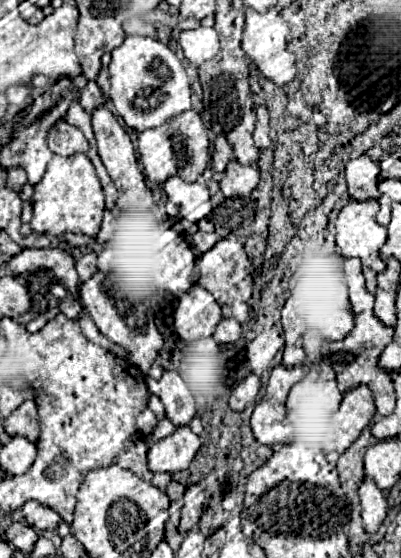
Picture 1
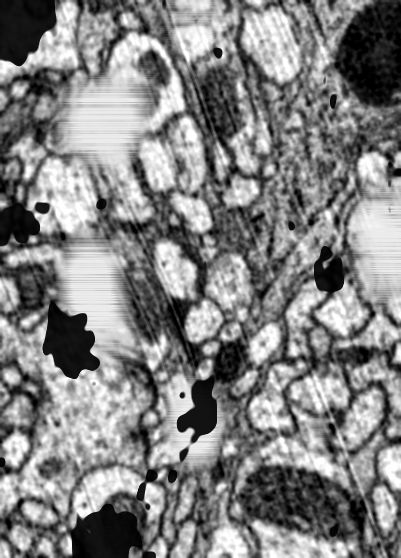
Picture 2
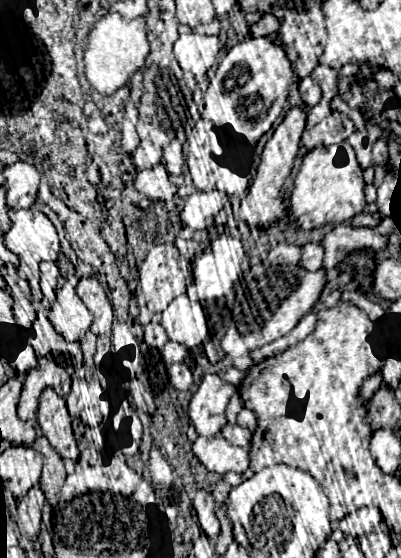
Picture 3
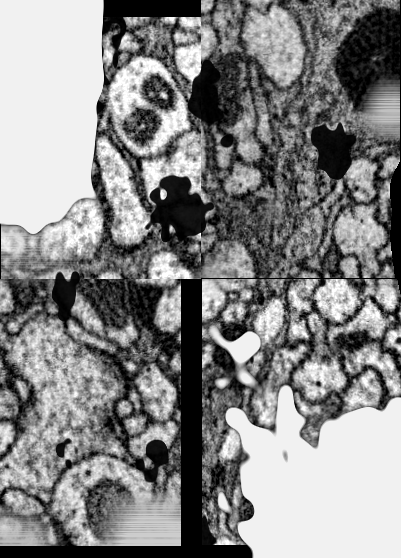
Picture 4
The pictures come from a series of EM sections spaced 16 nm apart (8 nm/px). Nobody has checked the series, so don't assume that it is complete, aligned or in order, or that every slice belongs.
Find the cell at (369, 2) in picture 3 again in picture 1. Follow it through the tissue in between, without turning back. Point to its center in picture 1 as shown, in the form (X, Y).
(31, 14)

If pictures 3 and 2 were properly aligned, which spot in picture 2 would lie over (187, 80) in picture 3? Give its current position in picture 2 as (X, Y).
(202, 71)

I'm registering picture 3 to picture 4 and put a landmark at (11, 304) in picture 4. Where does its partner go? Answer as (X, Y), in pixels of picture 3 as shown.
(376, 289)

